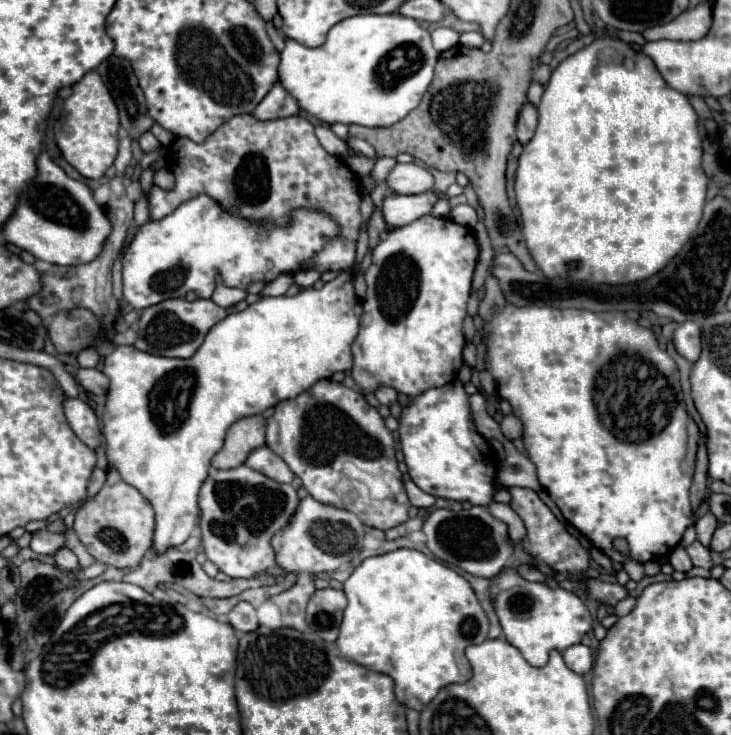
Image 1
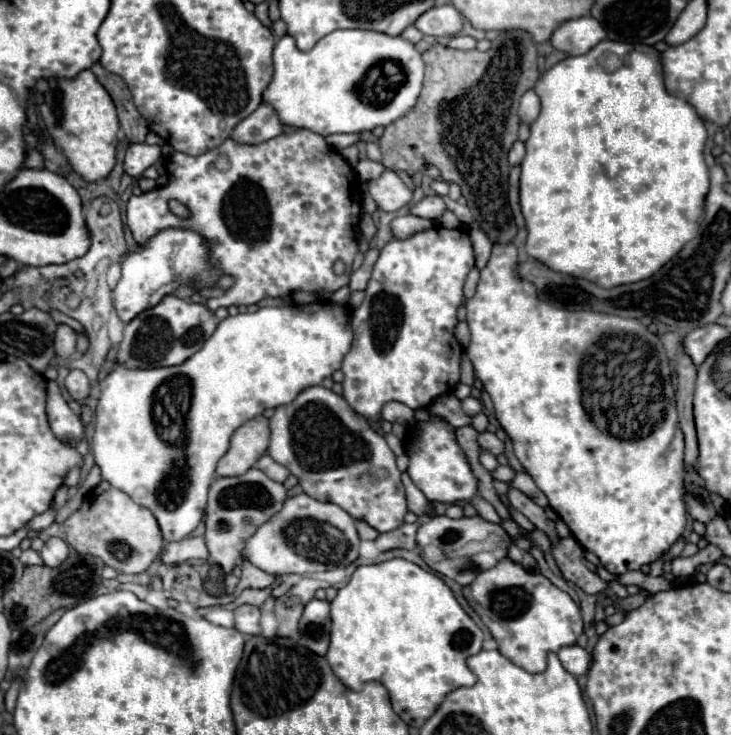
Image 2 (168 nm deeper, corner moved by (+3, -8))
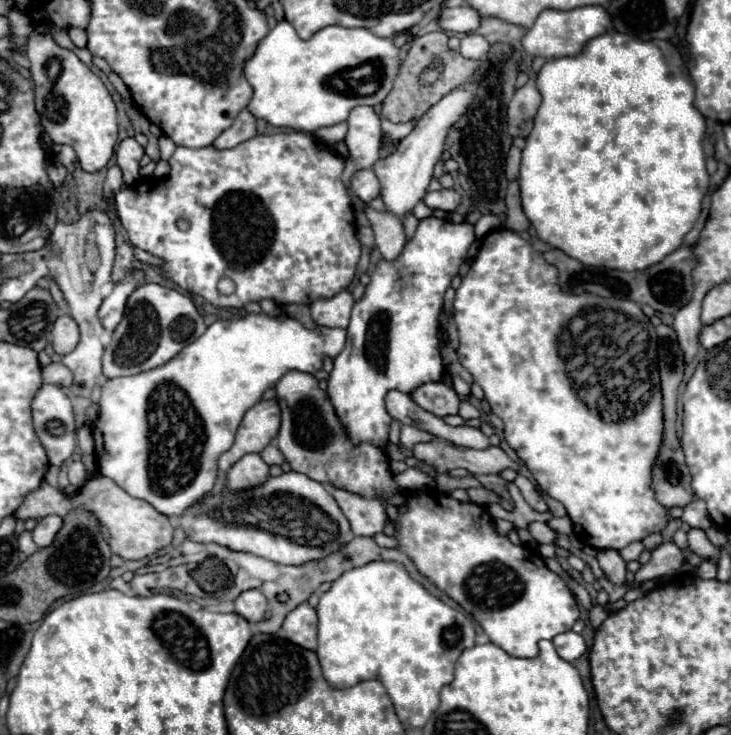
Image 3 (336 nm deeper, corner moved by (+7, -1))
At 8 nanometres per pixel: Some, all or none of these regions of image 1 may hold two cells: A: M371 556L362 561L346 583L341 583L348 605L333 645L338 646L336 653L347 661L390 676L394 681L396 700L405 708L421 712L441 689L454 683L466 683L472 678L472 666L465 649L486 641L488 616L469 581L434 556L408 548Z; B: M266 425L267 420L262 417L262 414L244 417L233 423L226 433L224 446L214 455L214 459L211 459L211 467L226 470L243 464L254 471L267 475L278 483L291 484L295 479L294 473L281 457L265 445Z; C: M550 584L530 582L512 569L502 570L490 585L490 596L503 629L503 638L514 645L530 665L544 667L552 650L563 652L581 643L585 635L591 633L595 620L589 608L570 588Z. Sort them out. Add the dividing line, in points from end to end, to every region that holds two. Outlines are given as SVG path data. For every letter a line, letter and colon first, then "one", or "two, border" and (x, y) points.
A: one
B: two, border (264, 444), (254, 448), (247, 455), (244, 463)
C: one

